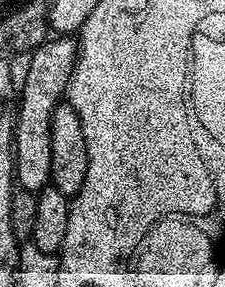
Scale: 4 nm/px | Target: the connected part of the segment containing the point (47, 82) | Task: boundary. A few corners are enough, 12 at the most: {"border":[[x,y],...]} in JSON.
{"border":[[41,42],[16,110],[16,180],[49,184],[50,119],[68,92],[78,45]]}

